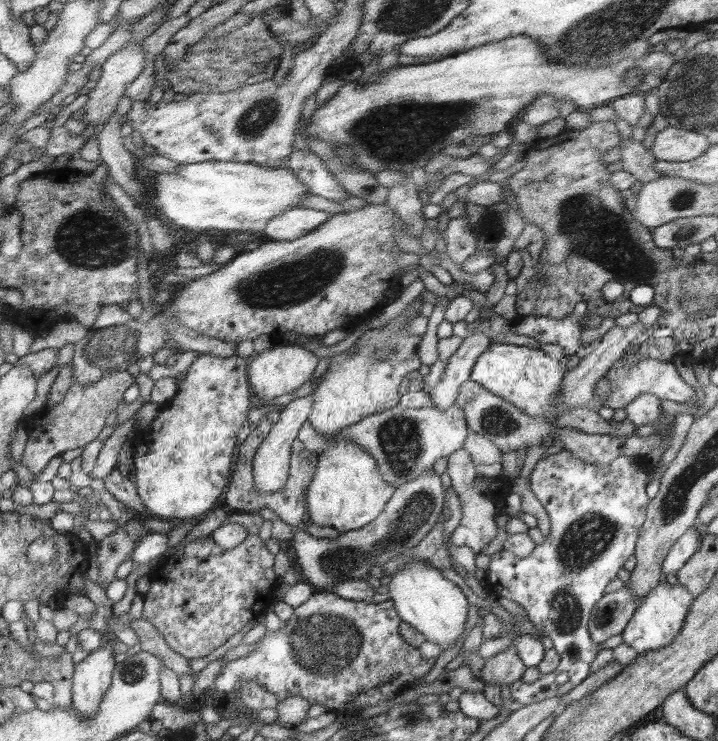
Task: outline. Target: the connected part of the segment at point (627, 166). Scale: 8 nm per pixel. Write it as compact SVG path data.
M631 137L628 141L622 140L618 147L621 150L621 158L618 162L622 164L622 170L630 172L636 181L647 184L664 176L654 168L656 159L651 150L646 150L640 142L634 141Z

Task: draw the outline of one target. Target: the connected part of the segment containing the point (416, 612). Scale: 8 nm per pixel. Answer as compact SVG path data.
M420 562L405 563L404 566L385 581L388 581L390 600L400 619L418 630L426 641L446 651L456 638L466 635L466 618L468 618L468 600L464 592L450 580L446 580L438 568L422 566Z

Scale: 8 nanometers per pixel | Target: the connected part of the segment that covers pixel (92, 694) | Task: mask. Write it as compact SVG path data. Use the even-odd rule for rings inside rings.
M105 637L97 650L75 665L72 674L72 707L84 719L98 712L103 696L111 688L112 670L117 666L112 660L112 646L114 644L108 644Z

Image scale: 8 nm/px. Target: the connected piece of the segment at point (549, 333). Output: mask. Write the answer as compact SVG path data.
M580 301L575 309L562 318L534 318L523 316L515 320L516 334L525 334L540 343L562 346L566 359L578 354L584 346L580 345L580 334L584 331L582 318L588 314L586 302Z

